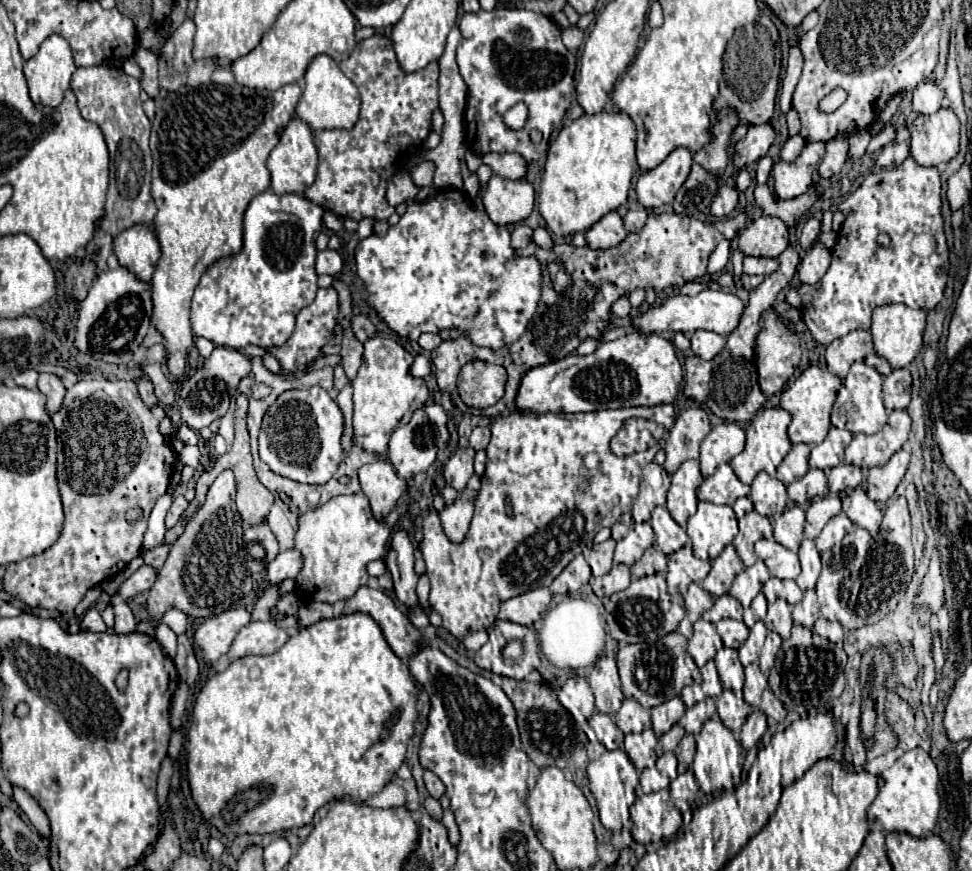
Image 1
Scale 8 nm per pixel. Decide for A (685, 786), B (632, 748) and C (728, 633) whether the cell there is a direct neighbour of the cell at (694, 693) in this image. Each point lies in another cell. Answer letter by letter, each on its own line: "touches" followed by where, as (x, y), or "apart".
A: apart
B: apart
C: apart

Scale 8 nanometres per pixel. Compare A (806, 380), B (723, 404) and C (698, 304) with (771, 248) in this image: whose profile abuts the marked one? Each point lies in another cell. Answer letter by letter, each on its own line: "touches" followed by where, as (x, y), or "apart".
A: apart
B: touches (785, 249)
C: apart

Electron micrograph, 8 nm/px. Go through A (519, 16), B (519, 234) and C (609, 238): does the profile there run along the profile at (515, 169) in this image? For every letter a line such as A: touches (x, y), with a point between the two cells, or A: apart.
A: touches (508, 153)
B: apart
C: apart

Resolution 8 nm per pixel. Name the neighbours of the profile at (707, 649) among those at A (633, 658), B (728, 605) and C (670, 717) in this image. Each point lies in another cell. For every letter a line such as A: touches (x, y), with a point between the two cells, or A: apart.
A: touches (691, 655)
B: touches (708, 620)
C: apart

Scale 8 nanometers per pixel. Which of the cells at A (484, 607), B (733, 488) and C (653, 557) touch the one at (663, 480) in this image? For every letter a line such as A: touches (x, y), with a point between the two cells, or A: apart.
A: touches (640, 478)
B: apart
C: apart

